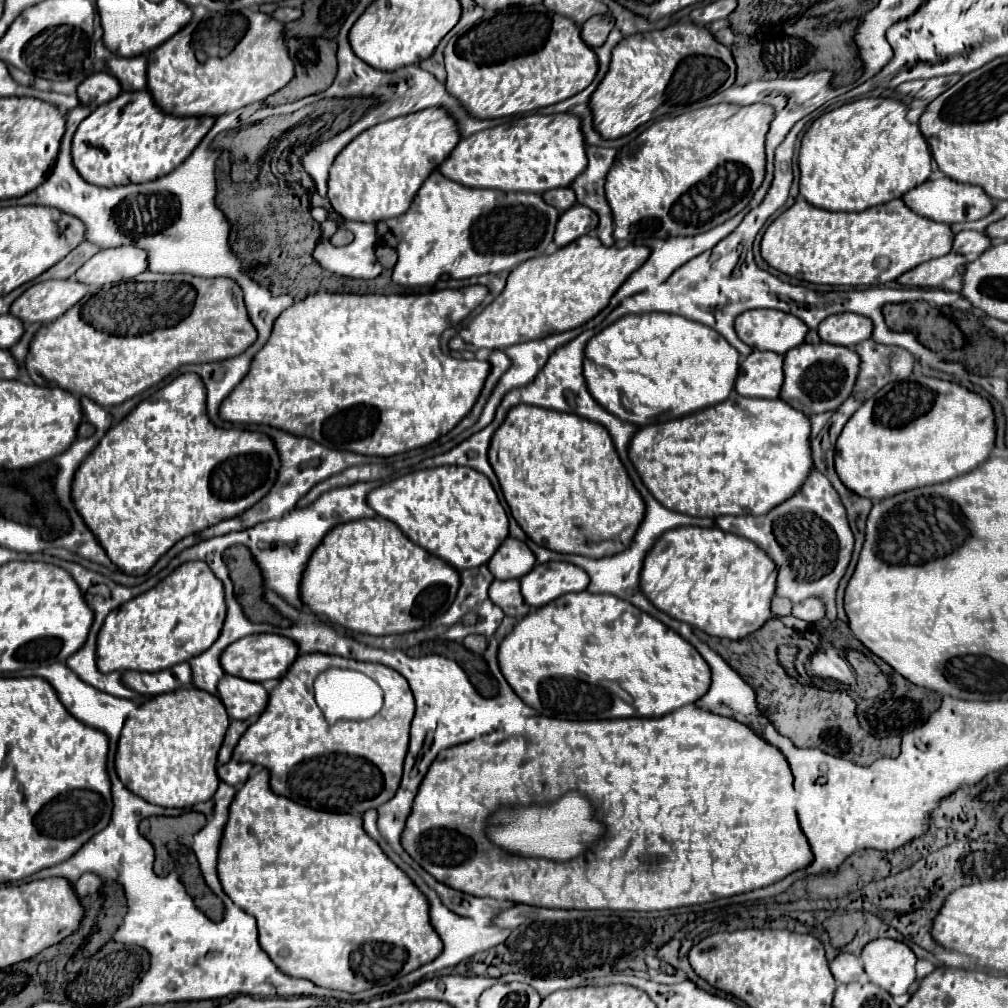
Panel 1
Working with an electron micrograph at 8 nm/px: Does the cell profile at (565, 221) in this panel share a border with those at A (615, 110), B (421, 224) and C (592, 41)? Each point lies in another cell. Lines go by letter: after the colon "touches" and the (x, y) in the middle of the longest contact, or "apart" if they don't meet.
A: apart
B: touches (555, 226)
C: apart

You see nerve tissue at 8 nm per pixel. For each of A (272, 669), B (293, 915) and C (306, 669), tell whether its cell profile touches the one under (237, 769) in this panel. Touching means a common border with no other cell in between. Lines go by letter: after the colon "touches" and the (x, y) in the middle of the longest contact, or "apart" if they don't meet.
A: apart
B: touches (246, 780)
C: touches (241, 761)

